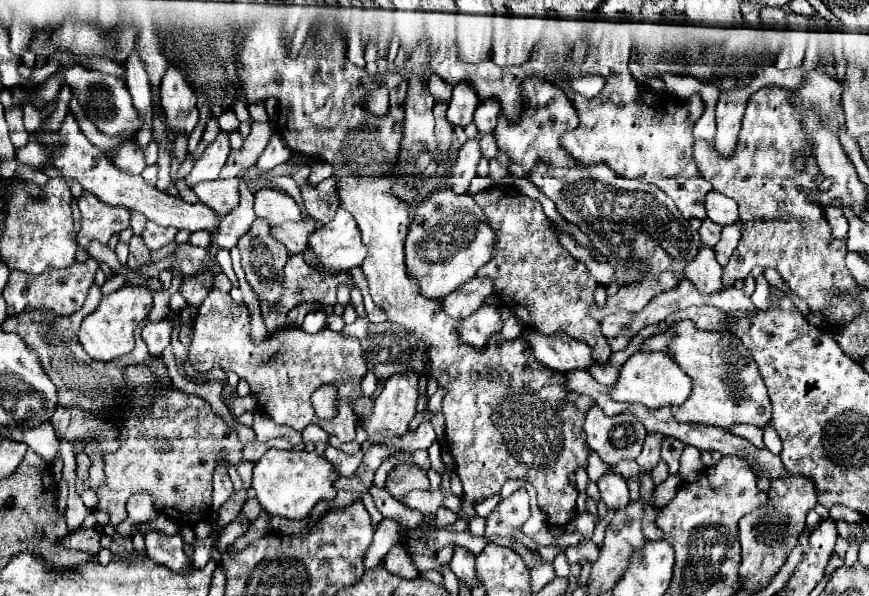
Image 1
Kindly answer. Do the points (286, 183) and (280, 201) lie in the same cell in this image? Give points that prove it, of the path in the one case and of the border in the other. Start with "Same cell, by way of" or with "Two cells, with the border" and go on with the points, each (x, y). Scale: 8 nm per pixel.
Two cells, with the border (273, 186), (274, 188), (287, 192), (297, 202), (301, 210), (302, 219)

